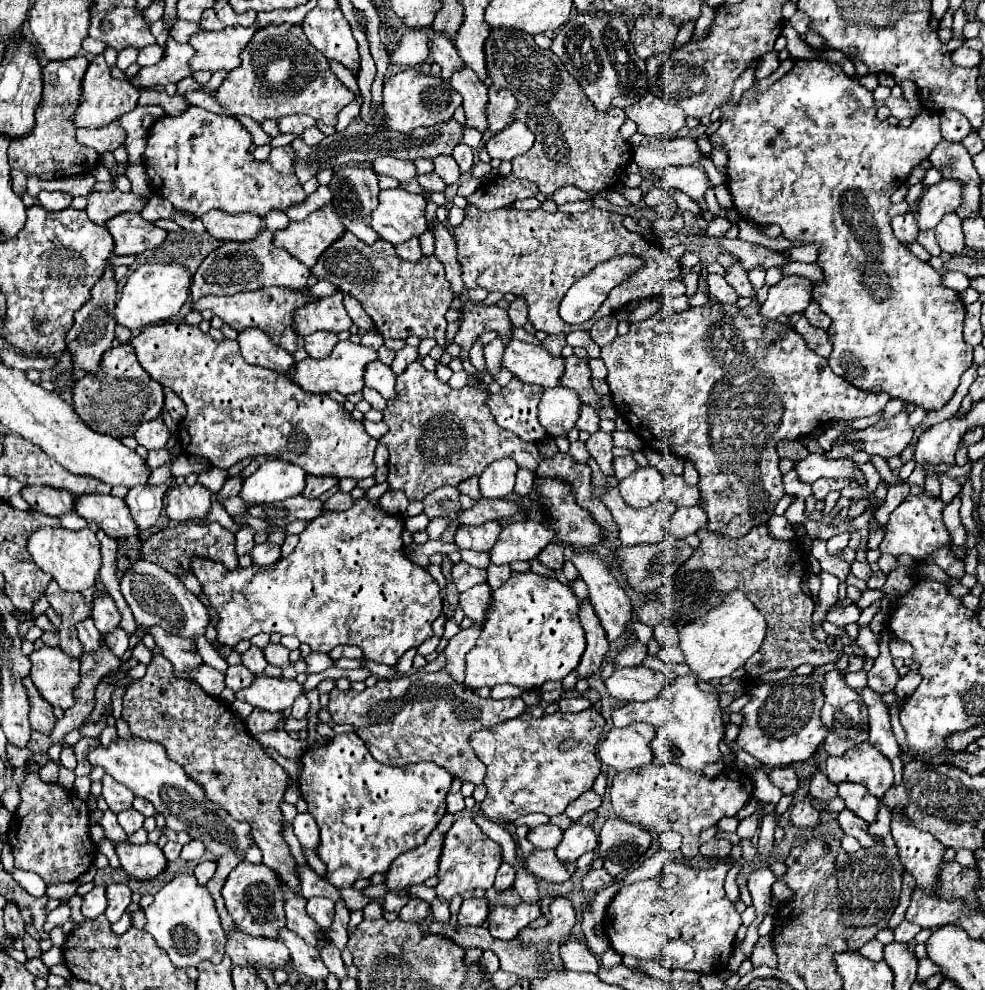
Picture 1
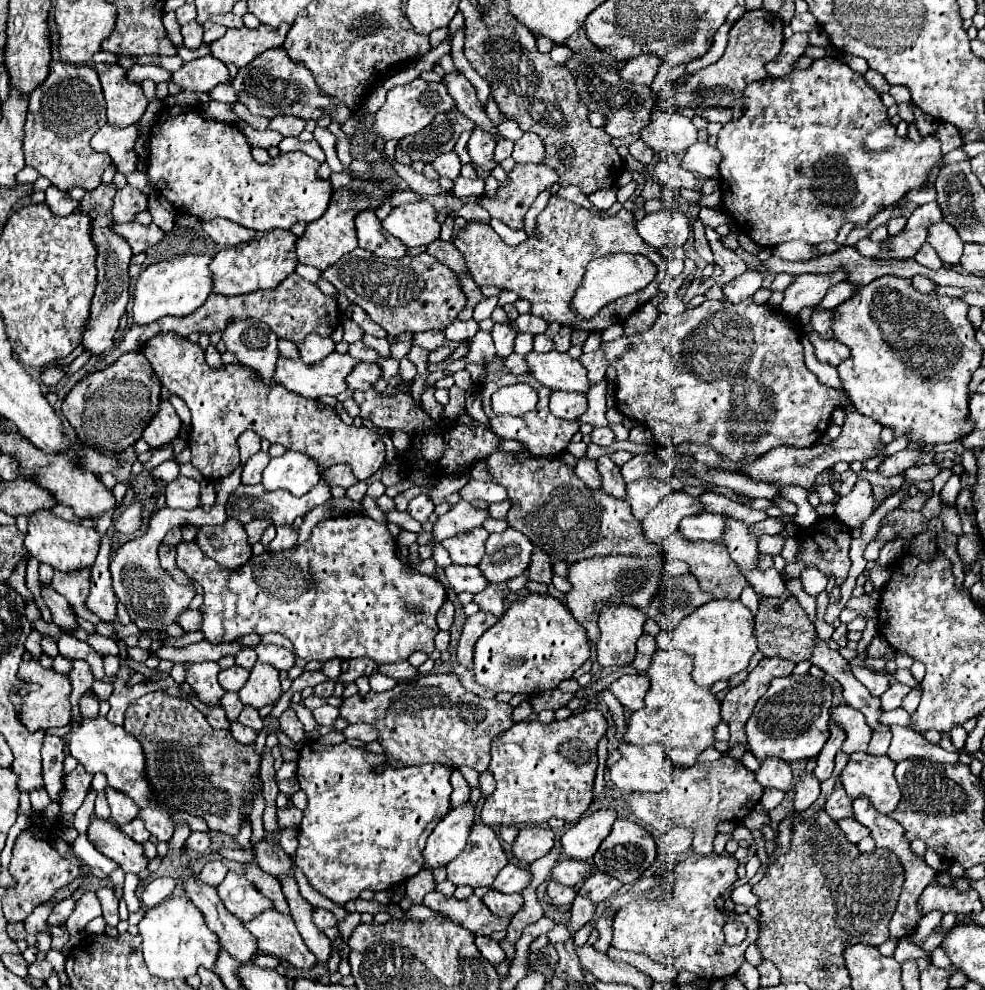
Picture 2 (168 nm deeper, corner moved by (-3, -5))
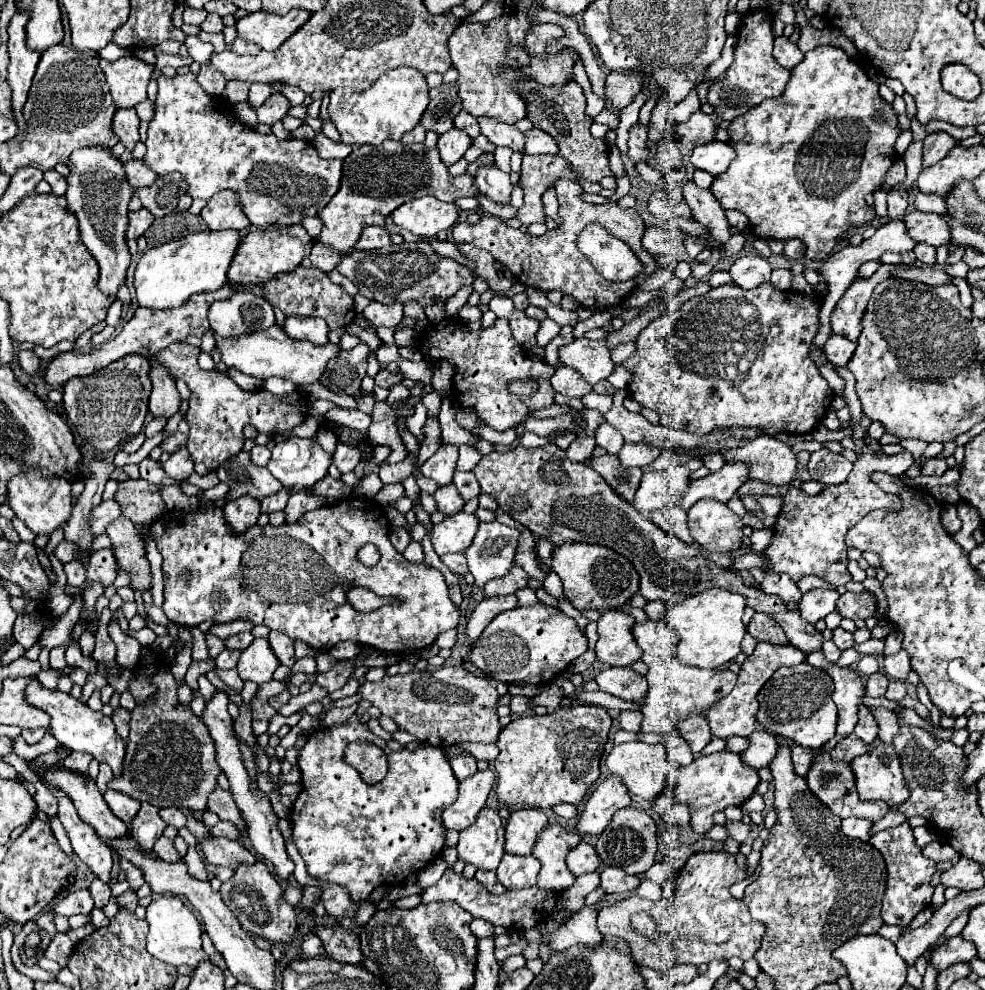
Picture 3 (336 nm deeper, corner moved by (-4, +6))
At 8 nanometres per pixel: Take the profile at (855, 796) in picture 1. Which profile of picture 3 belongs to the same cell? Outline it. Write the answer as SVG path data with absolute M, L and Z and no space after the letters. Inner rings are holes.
M900 823L898 827L884 829L876 833L870 843L884 855L886 867L888 867L888 885L882 899L882 919L888 925L906 927L910 921L926 907L930 907L930 899L934 889L930 887L930 877L936 871L936 861L924 857L922 849L916 845L916 839L912 835L912 827L908 823Z

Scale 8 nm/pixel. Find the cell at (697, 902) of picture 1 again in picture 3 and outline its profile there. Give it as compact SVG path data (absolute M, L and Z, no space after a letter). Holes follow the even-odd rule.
M694 853L686 865L680 869L674 895L660 899L660 903L646 901L638 895L628 897L620 903L604 907L598 913L598 931L602 935L624 937L632 945L632 955L638 965L666 971L678 963L702 965L714 959L750 959L760 947L760 937L764 935L764 925L752 921L744 901L738 901L730 895L728 887L746 877L738 869L734 855L722 853ZM648 911L658 923L656 941L644 937L632 929L632 915Z

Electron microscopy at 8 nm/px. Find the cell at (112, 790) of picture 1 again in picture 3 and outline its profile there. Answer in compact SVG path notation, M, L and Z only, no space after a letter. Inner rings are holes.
M108 789L104 793L104 799L108 803L108 807L112 809L112 813L122 819L126 825L130 825L130 821L136 817L138 809L140 809L140 801L120 793L120 791L114 791L114 789Z

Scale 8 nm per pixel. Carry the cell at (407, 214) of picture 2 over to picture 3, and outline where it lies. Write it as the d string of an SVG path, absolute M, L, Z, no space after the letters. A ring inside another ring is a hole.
M426 195L394 209L392 219L398 227L414 235L436 237L438 231L450 229L456 223L458 213L460 209L454 203L440 201L434 195Z

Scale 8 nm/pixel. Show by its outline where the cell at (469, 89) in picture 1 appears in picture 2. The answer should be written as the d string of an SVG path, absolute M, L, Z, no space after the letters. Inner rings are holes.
M481 130L473 132L469 140L469 156L477 166L475 172L481 180L487 180L491 176L491 170L497 166L497 162L493 160L493 148L495 148L495 142L491 140L491 136L487 136Z

